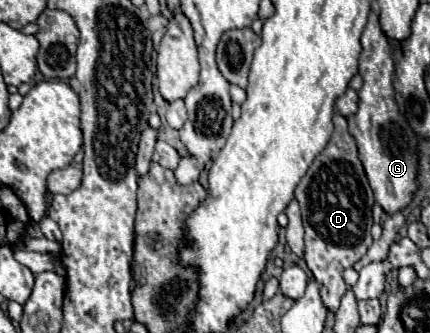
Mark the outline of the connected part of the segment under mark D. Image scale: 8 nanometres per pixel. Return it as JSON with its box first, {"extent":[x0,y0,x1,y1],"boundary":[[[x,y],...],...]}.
{"extent":[296,113,374,313],"boundary":[[[336,113],[332,123],[334,133],[326,149],[314,159],[308,173],[300,179],[296,187],[296,199],[300,203],[302,221],[306,229],[304,261],[320,285],[320,297],[324,307],[334,313],[340,305],[344,291],[348,289],[348,285],[342,279],[342,271],[360,261],[372,245],[370,227],[374,195],[368,185],[364,167],[358,159],[356,141],[348,133],[346,119],[340,113]]]}

